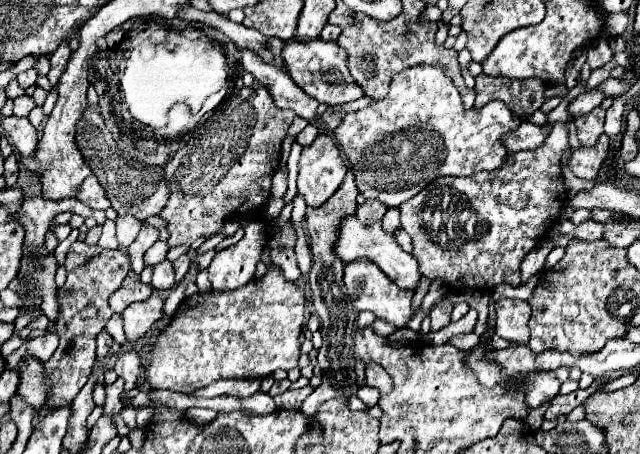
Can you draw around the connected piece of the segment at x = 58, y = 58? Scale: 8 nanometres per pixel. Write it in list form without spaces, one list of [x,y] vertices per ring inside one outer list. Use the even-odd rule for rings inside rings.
[[[61,44],[61,46],[57,48],[57,52],[51,54],[51,58],[49,58],[49,60],[51,60],[51,70],[49,70],[49,74],[47,74],[51,86],[57,86],[59,78],[61,78],[61,72],[65,70],[65,64],[67,64],[69,56],[71,56],[69,44]]]

